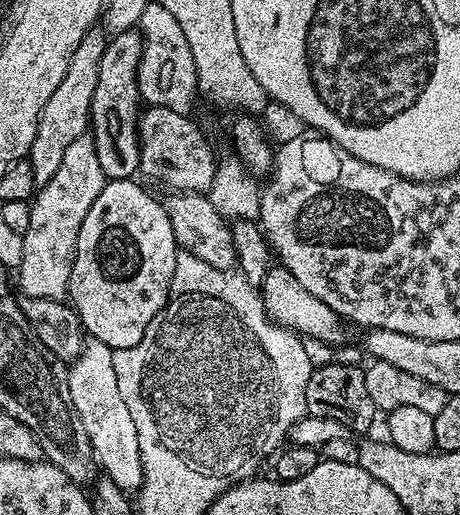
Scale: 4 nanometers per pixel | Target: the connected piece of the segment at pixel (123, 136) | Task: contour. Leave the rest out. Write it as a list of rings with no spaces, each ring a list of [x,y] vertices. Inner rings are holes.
[[[136,29],[119,32],[112,35],[105,43],[103,61],[99,63],[99,84],[95,84],[95,96],[89,109],[91,115],[91,137],[95,144],[99,164],[103,167],[106,179],[133,178],[136,170],[142,169],[141,164],[141,133],[137,130],[137,123],[141,116],[143,103],[139,84],[137,83],[137,69],[141,59],[141,36]]]

